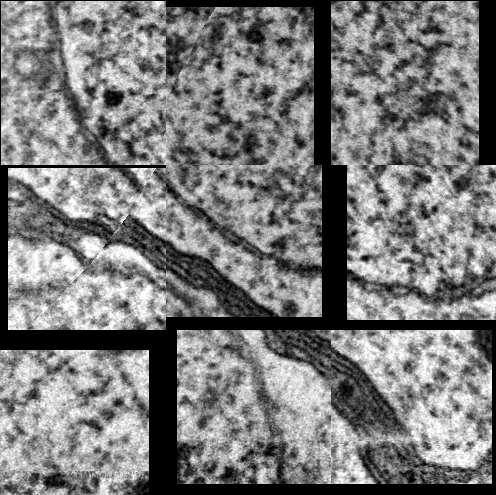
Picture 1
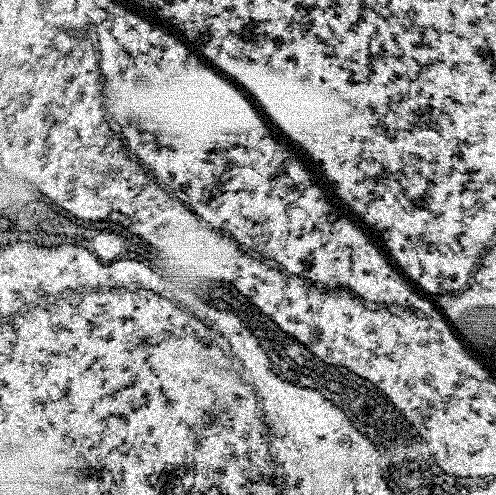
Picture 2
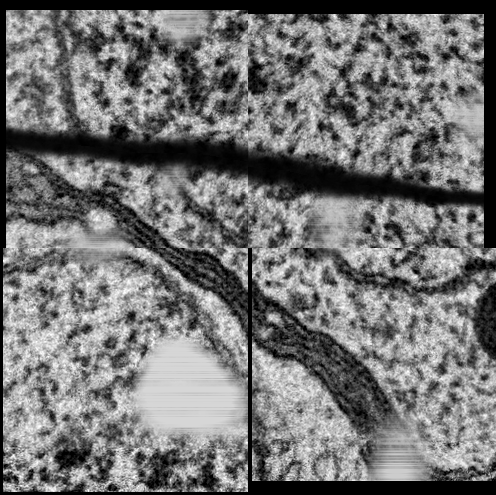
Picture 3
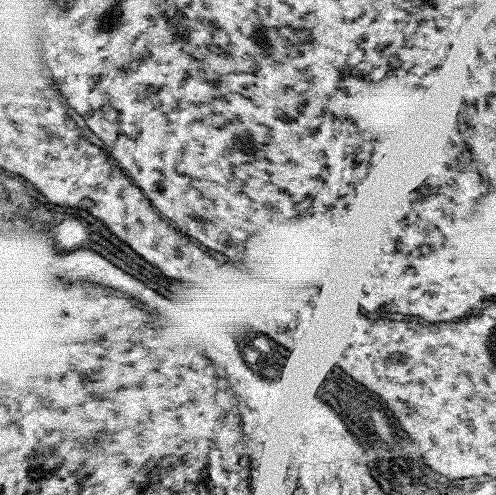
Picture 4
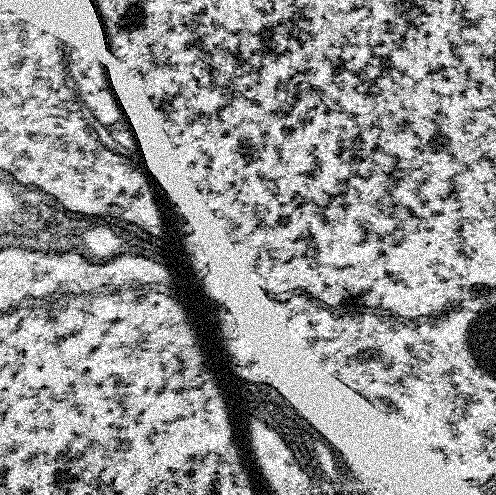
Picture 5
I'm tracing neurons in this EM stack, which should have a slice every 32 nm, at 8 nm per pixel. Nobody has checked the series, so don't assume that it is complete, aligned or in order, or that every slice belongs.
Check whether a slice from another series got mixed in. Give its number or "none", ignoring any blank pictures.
none

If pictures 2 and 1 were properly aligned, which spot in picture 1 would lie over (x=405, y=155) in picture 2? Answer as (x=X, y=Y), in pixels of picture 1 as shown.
(x=415, y=146)

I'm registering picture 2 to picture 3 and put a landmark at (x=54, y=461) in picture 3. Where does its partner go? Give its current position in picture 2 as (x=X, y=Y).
(x=73, y=478)

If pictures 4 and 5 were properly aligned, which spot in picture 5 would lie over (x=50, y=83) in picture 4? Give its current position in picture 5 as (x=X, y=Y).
(x=75, y=95)

